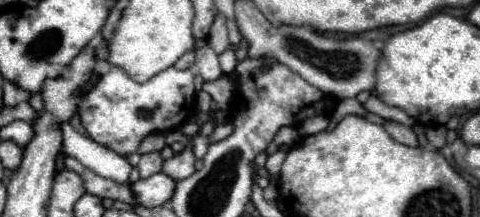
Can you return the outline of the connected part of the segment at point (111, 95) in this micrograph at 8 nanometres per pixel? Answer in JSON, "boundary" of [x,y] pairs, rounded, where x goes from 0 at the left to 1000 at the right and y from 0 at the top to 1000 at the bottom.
{"boundary":[[[231,309],[206,382],[169,456],[169,558],[185,631],[248,714],[281,705],[290,659],[323,604],[352,604],[385,567],[406,493],[406,336],[402,318],[352,309],[302,382],[277,373],[252,309]]]}

